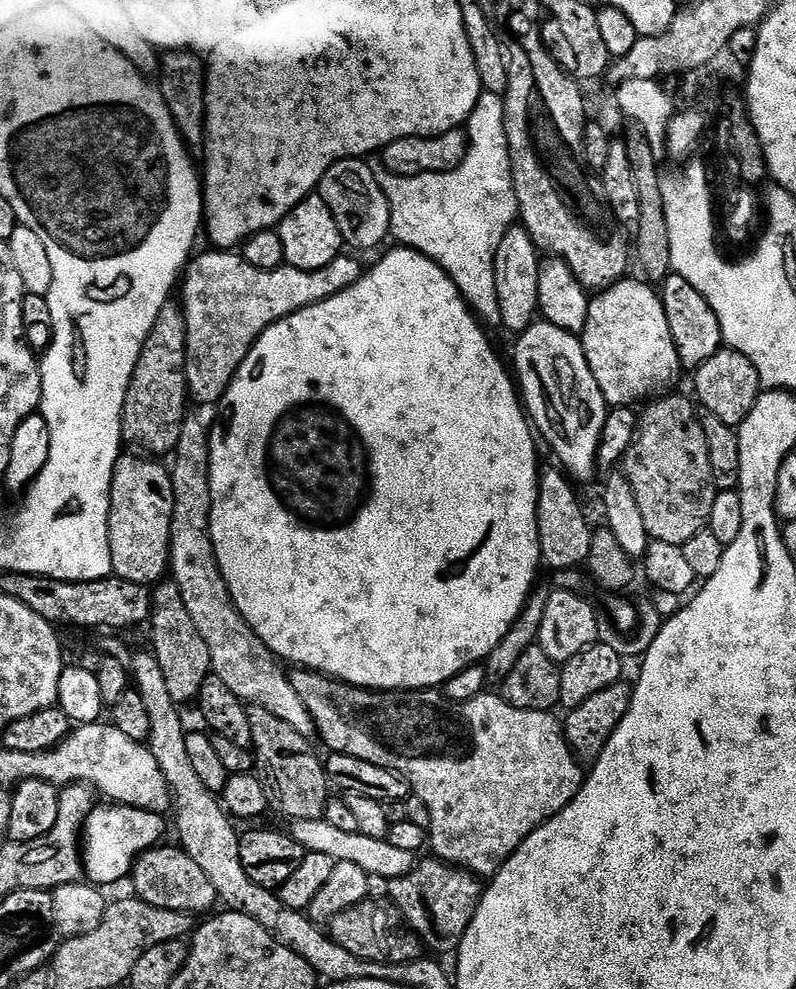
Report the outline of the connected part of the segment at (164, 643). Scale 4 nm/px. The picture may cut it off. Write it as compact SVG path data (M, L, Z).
M180 602L162 609L161 612L159 609L150 621L151 628L150 648L162 666L162 674L166 674L166 686L170 686L170 698L180 706L185 706L184 704L190 703L191 700L193 703L213 675L210 646L206 644L206 638L202 638L198 626L194 624L194 618Z

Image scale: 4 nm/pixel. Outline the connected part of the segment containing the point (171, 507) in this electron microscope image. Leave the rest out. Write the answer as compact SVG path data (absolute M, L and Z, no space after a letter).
M144 458L141 464L136 464L128 472L128 477L123 477L122 483L118 488L118 503L114 508L114 519L112 522L112 567L114 569L115 575L119 579L125 580L126 582L134 582L135 584L143 584L145 586L153 586L159 582L163 576L167 577L170 572L170 565L172 563L172 527L175 524L176 518L176 491L174 490L174 482L172 481L171 471L166 467L163 468L163 463L157 462L152 458Z

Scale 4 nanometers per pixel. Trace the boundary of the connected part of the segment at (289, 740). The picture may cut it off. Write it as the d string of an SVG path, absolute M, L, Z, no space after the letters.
M249 707L248 721L252 731L251 747L254 749L256 757L256 768L270 793L271 799L275 803L276 800L280 803L281 814L289 816L289 821L292 822L325 819L325 812L330 799L330 793L328 793L330 781L325 761L322 756L320 760L315 746L312 745L313 741L309 737L298 734L298 730L294 730L294 726L289 726L288 723L282 722L282 718L276 717L275 714L270 714L270 710Z

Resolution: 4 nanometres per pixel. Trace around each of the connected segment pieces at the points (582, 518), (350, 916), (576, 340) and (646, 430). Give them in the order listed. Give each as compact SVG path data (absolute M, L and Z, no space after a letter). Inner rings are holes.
M545 471L540 478L540 551L545 565L557 568L560 574L580 570L591 558L593 526L588 525L588 516L576 497L577 485L563 471Z
M369 898L350 910L344 910L330 922L330 935L338 946L342 946L342 950L350 950L350 954L366 962L406 964L421 959L424 954L423 941L409 929L403 914L388 900Z
M534 326L519 337L520 353L516 356L515 371L518 373L518 388L522 393L522 403L535 431L542 440L544 435L545 442L556 451L557 458L565 464L563 467L567 475L577 481L592 480L596 476L596 468L598 469L600 443L604 439L604 427L608 421L610 407L591 372L581 337L561 328L540 327Z
M665 395L657 399L645 416L632 447L623 457L623 475L627 476L630 486L634 486L634 498L642 510L642 519L653 541L684 545L694 538L694 534L708 527L710 510L714 510L714 498L717 494L714 470L710 466L710 446L706 444L706 430L700 421L701 413L691 399L684 396Z

